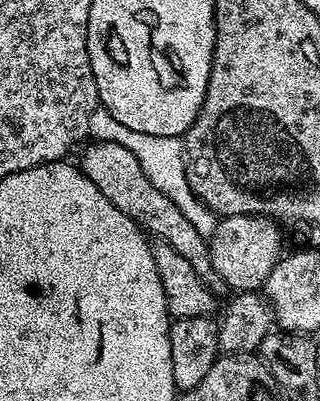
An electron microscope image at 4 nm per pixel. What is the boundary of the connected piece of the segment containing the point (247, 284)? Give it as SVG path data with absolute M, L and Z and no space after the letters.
M226 215L218 218L215 233L207 239L211 265L215 273L225 279L226 288L237 293L260 292L271 269L275 269L277 260L282 258L281 239L283 232L277 220L268 215Z

